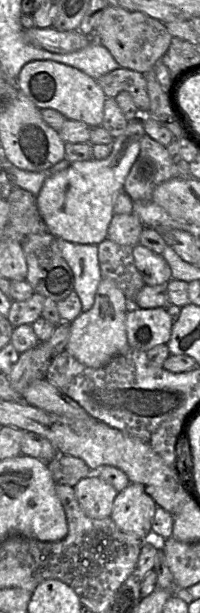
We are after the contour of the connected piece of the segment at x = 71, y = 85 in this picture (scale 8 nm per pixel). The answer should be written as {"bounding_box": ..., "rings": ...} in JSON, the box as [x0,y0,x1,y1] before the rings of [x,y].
{"bounding_box":[17,60,107,127],"rings":[[[52,60],[31,61],[22,68],[17,87],[40,110],[57,110],[67,119],[85,122],[90,127],[102,125],[107,96],[96,79],[75,67]]]}

